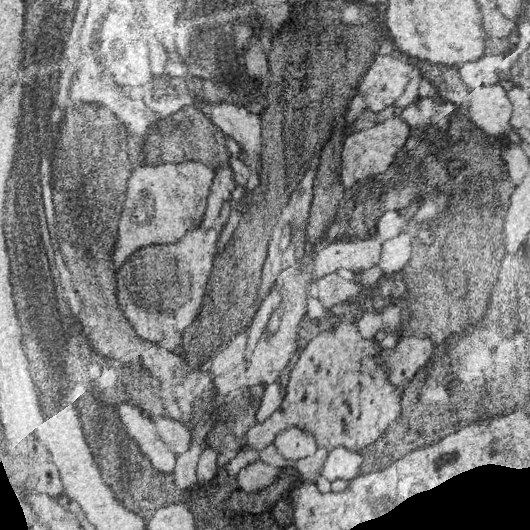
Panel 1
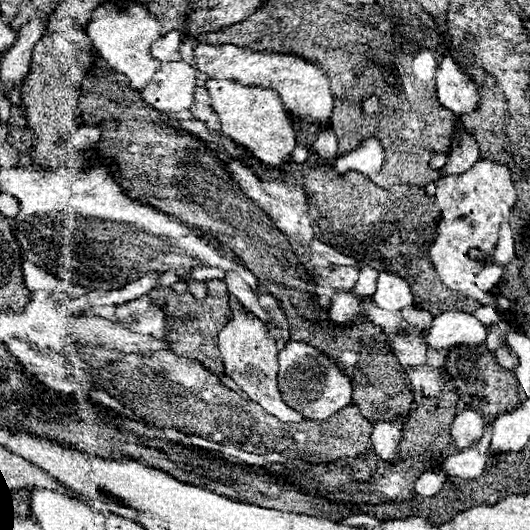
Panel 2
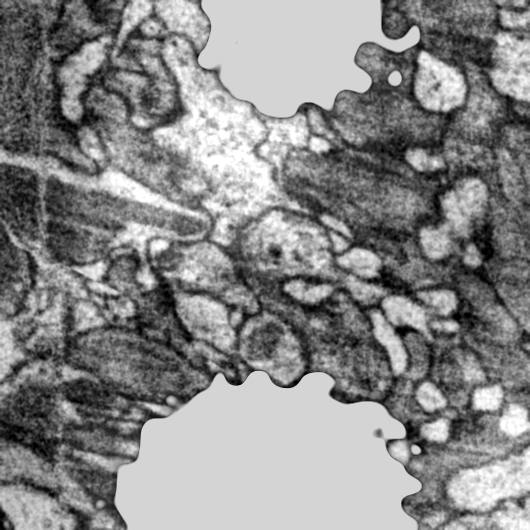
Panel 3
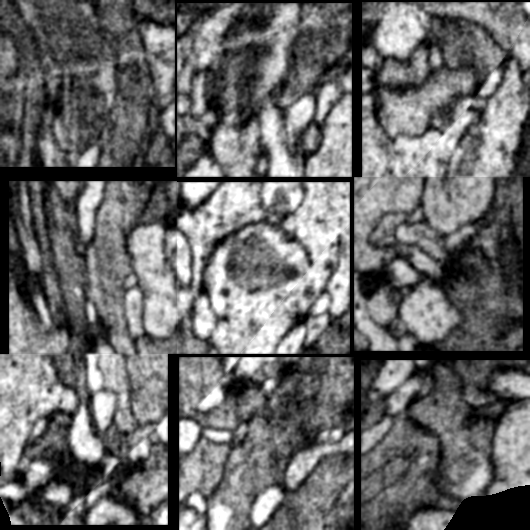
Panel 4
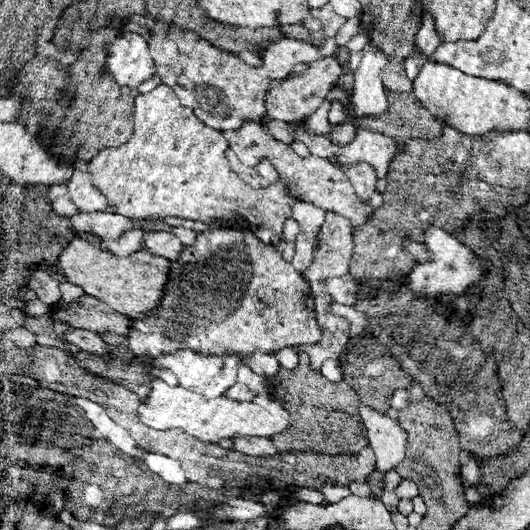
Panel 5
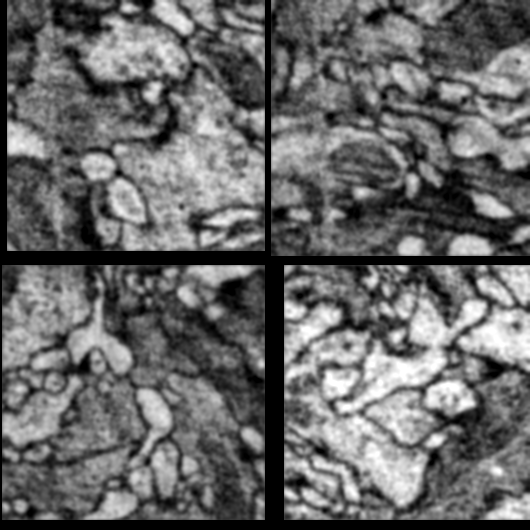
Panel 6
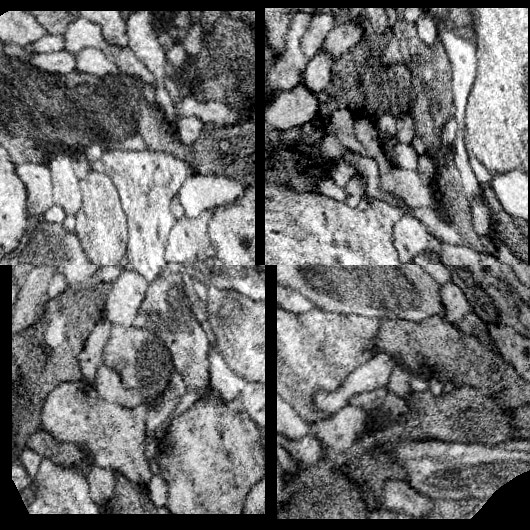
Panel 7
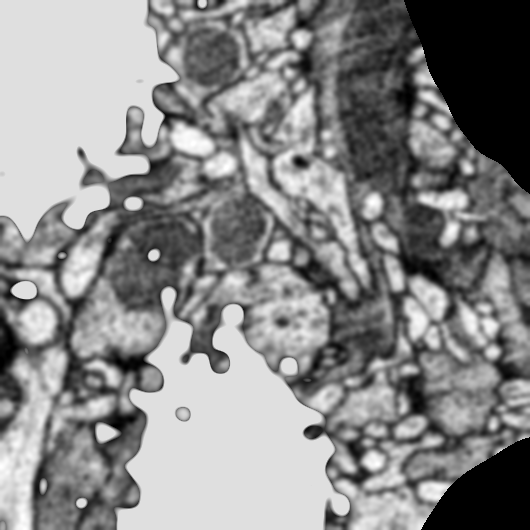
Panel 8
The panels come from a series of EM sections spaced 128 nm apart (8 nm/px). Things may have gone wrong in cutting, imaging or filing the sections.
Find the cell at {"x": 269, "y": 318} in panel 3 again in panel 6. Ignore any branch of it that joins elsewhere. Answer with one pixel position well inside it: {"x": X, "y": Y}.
{"x": 468, "y": 137}

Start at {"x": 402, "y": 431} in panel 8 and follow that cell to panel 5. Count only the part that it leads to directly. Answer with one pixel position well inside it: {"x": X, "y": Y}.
{"x": 256, "y": 447}

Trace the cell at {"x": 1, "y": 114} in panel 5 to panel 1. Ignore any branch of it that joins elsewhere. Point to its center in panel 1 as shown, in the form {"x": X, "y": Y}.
{"x": 431, "y": 16}

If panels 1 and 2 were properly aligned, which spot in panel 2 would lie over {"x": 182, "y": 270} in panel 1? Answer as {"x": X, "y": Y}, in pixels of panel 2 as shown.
{"x": 301, "y": 355}

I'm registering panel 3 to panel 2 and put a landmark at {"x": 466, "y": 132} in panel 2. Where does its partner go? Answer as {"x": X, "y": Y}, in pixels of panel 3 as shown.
{"x": 444, "y": 131}

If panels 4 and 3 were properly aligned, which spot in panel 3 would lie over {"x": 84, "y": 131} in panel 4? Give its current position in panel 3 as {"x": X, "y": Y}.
{"x": 121, "y": 407}

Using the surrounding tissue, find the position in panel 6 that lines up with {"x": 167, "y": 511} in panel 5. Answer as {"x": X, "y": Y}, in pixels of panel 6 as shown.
{"x": 487, "y": 239}

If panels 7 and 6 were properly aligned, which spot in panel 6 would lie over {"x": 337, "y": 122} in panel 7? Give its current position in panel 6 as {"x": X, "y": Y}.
{"x": 94, "y": 399}

